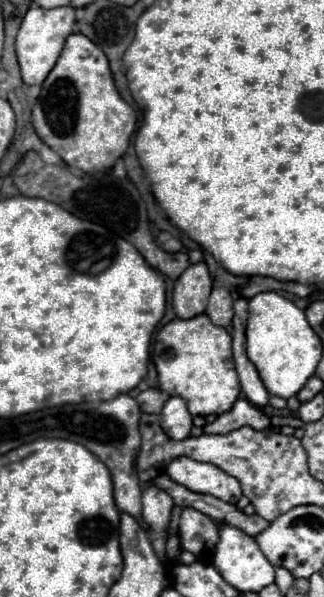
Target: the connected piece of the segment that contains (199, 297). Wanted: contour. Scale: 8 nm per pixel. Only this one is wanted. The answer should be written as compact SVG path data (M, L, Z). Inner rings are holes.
M204 260L190 264L174 284L172 306L178 318L194 318L206 310L212 276Z

